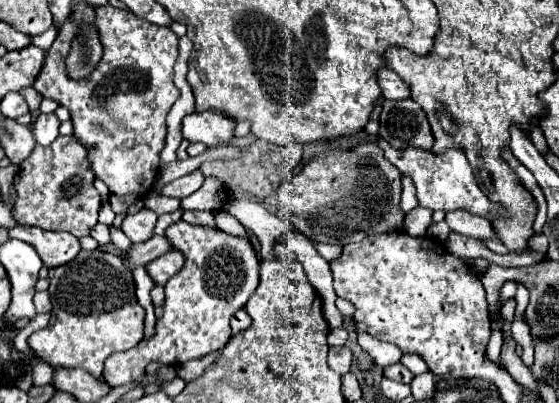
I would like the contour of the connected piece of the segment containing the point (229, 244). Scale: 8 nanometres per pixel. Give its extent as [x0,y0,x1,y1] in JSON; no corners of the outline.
[103,221,259,387]

